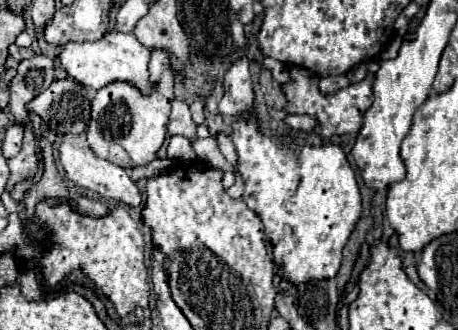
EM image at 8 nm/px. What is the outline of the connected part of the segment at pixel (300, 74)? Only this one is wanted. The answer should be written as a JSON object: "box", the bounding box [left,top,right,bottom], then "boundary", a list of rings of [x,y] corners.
{"box":[282,67,374,137],"boundary":[[[292,67],[290,69],[290,81],[282,85],[282,91],[288,99],[286,103],[286,111],[288,113],[306,113],[312,115],[316,119],[316,127],[314,133],[320,137],[332,137],[332,135],[344,135],[344,133],[358,133],[362,127],[362,115],[364,111],[374,103],[374,93],[372,93],[372,81],[374,77],[368,75],[364,81],[354,83],[346,89],[340,89],[336,93],[324,95],[320,93],[318,87],[318,77],[314,73],[310,73],[308,69],[300,69],[300,67]]]}

